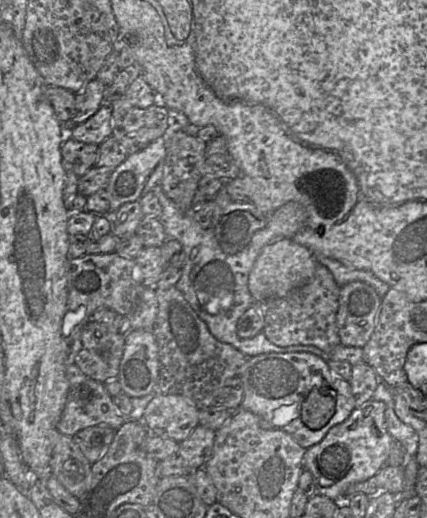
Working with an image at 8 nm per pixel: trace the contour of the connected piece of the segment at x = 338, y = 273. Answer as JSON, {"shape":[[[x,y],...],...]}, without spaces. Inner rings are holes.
{"shape":[[[315,255],[315,257],[318,263],[329,269],[336,283],[341,287],[353,281],[362,281],[372,286],[381,298],[383,298],[390,289],[387,283],[380,280],[370,271],[348,267],[338,260],[323,255]]]}

